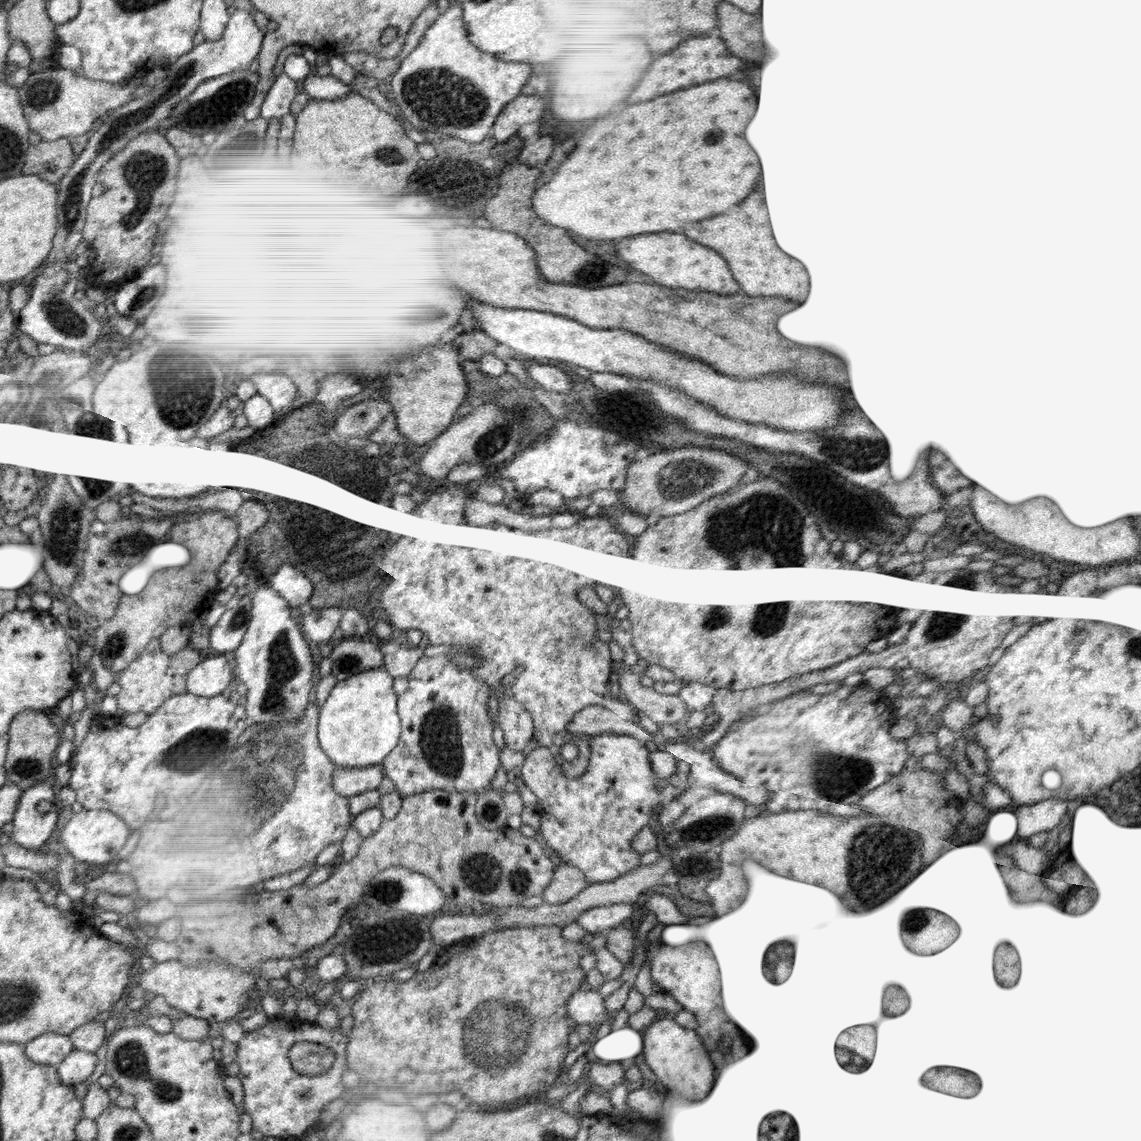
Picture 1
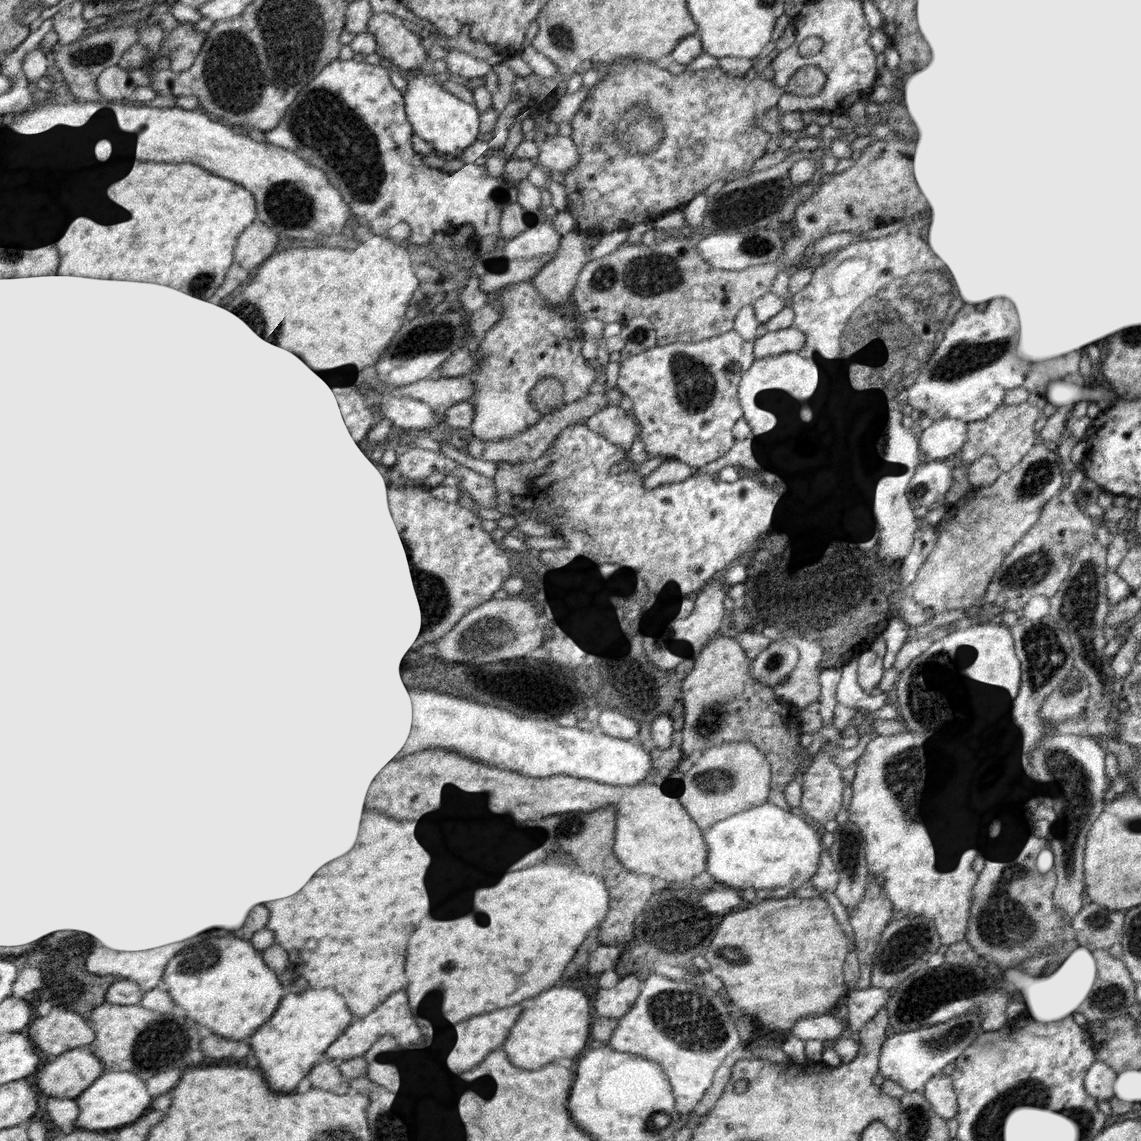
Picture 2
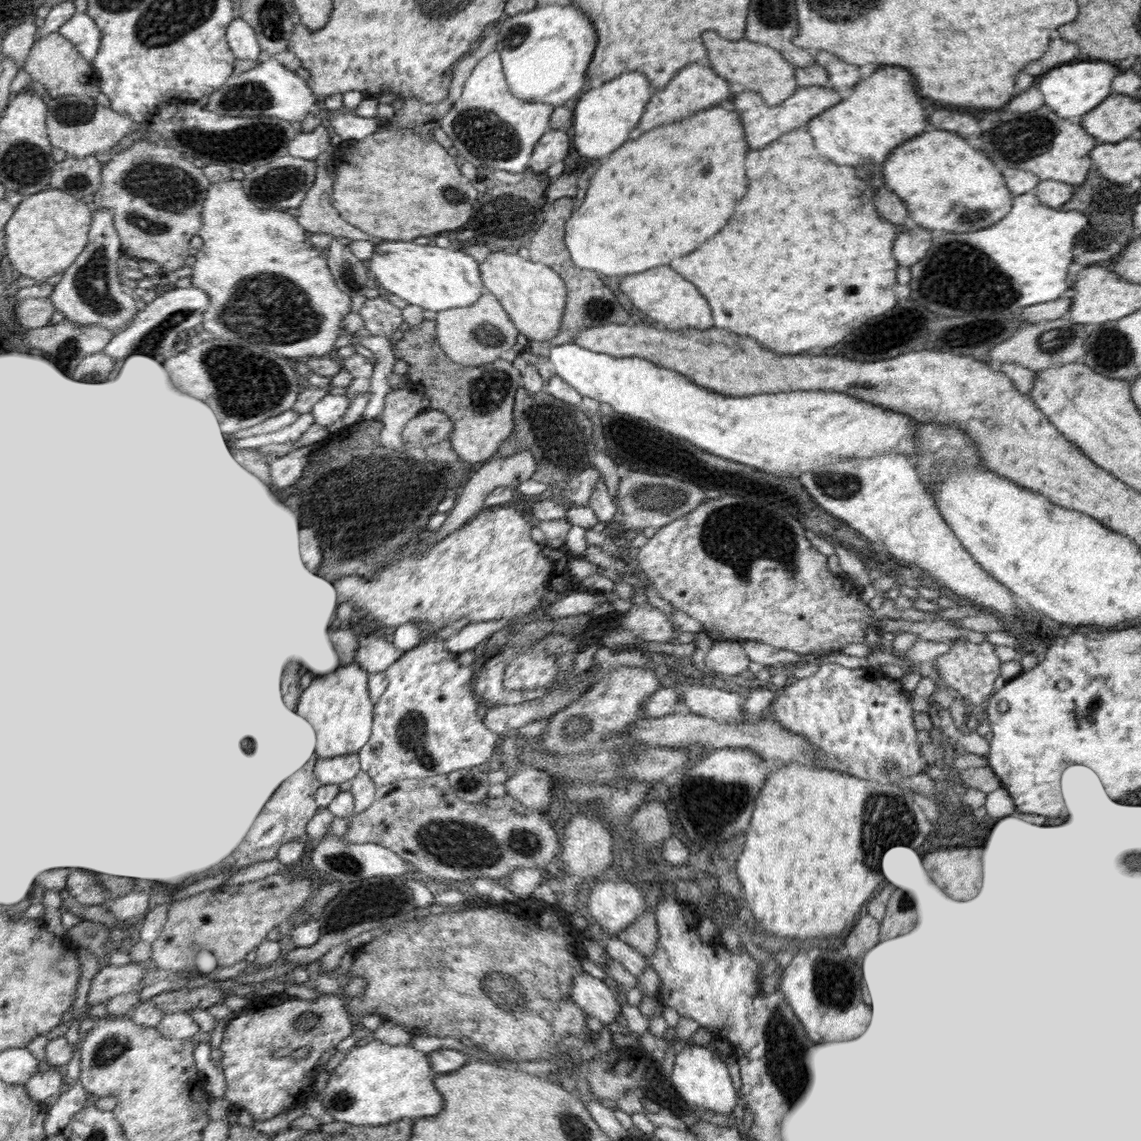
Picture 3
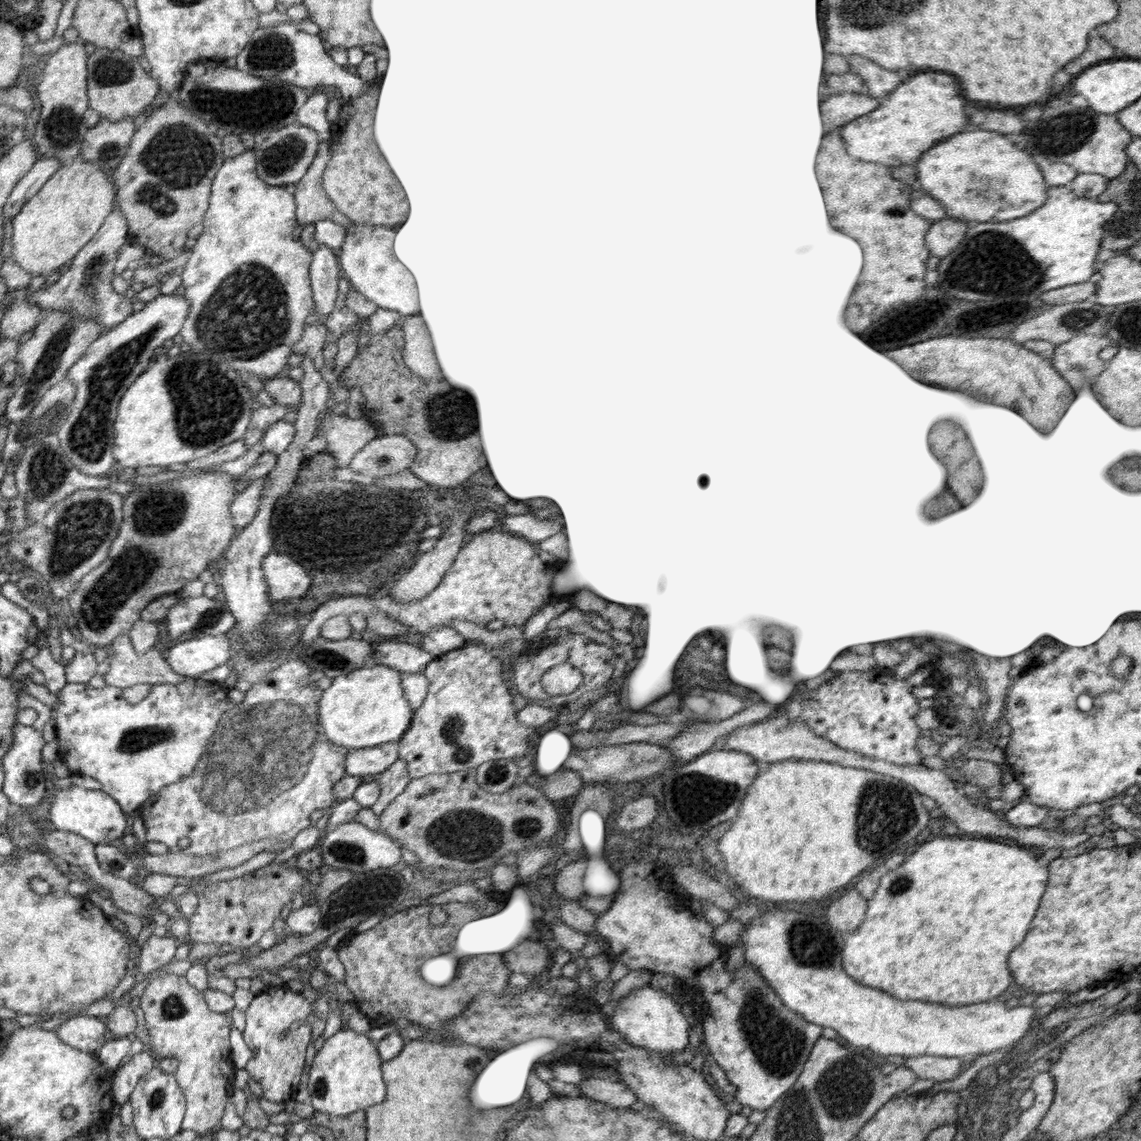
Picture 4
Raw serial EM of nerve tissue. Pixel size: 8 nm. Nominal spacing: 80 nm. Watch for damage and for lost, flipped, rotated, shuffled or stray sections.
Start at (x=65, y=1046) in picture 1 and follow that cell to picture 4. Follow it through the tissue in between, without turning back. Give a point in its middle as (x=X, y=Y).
(x=88, y=1033)

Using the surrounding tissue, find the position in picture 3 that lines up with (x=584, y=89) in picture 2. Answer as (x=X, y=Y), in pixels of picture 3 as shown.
(x=579, y=1066)

